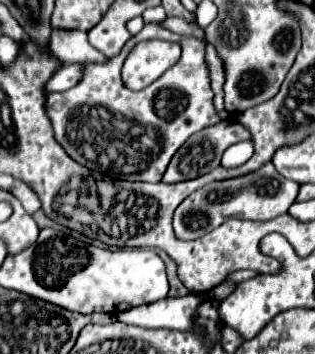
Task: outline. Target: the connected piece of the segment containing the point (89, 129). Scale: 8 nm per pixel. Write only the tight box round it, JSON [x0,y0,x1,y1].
[45,24,219,182]

